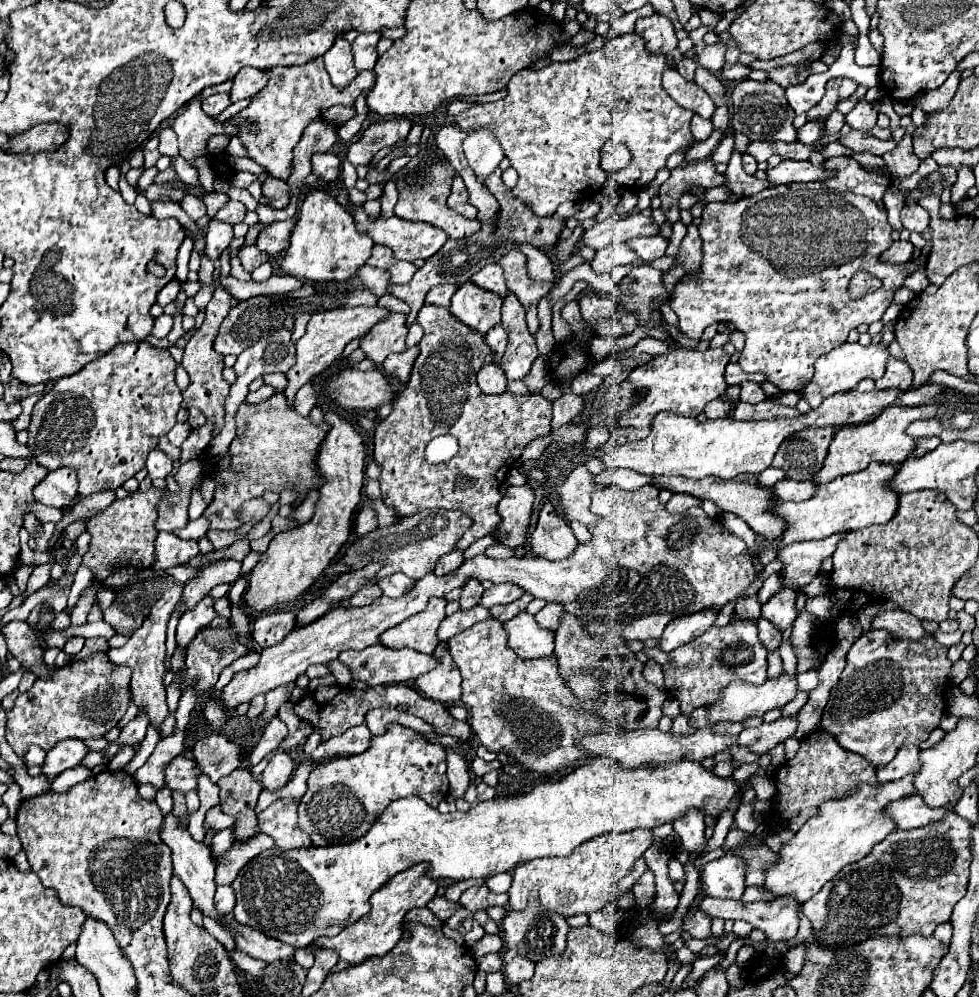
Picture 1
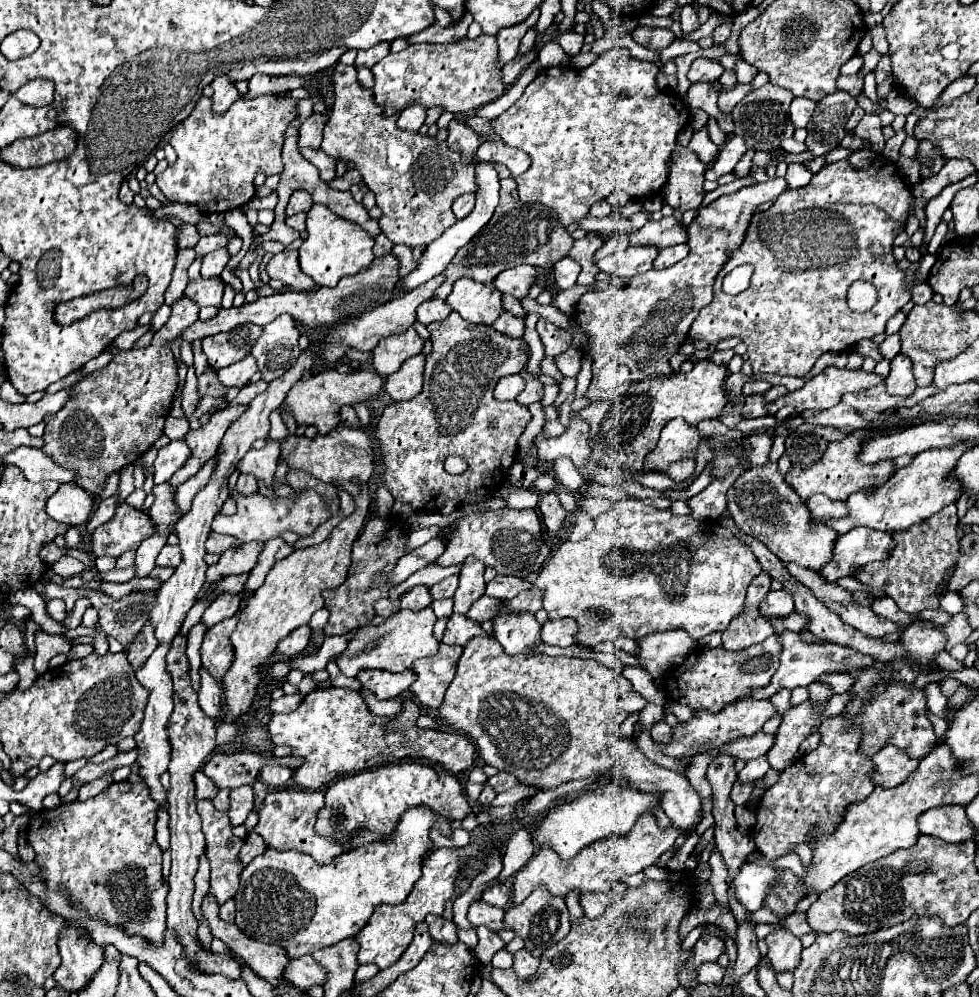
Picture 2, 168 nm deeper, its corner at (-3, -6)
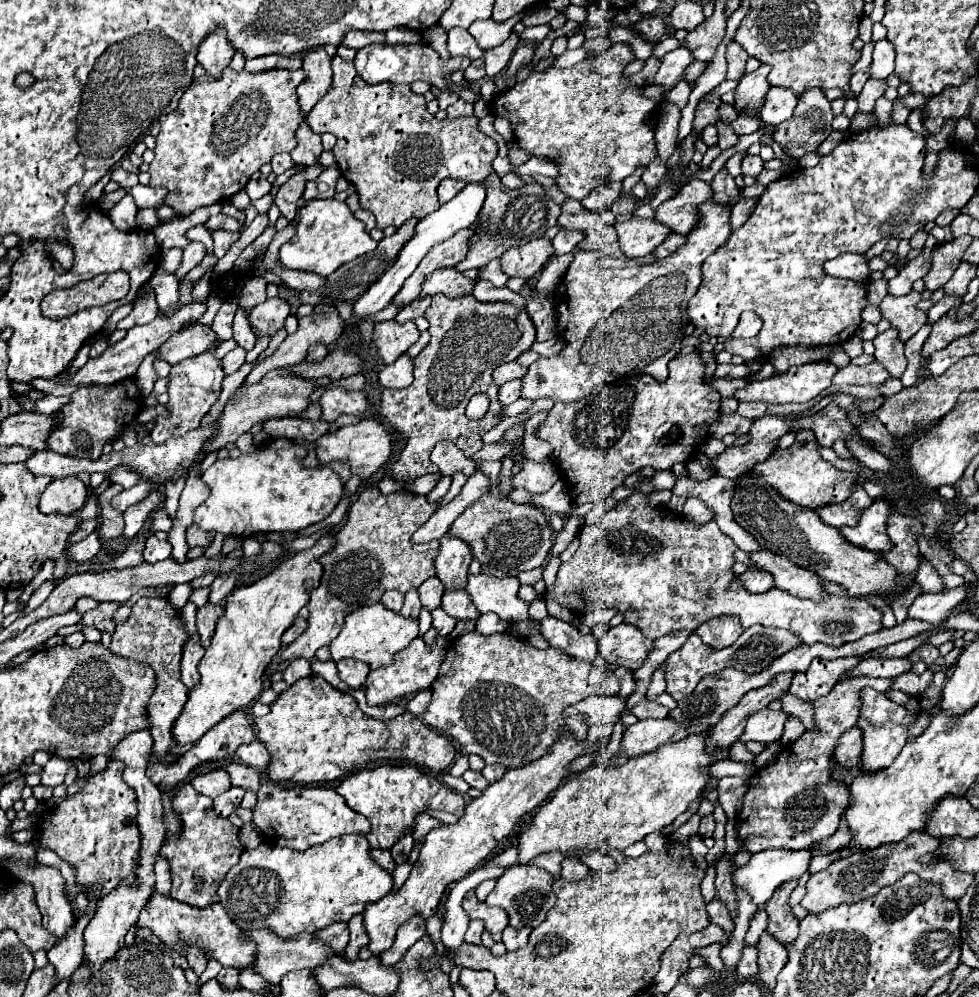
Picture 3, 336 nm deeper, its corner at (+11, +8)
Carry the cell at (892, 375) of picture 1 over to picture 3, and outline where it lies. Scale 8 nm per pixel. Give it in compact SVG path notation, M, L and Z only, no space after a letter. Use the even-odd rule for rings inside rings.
M894 328L878 334L874 338L876 346L876 360L890 372L892 378L900 378L904 368L906 368L906 358L904 358L904 344L898 340L898 332Z

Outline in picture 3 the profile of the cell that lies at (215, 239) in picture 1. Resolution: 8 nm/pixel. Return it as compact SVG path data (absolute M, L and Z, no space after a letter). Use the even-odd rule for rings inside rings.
M190 242L186 248L184 248L184 256L182 256L182 262L174 273L178 280L182 280L186 274L188 274L194 267L198 266L202 262L204 256L206 256L206 248L204 244L200 242Z

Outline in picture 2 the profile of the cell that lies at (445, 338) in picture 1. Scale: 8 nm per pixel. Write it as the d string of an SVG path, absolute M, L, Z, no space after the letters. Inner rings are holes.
M452 312L440 322L426 326L432 334L432 354L426 356L424 390L418 398L406 402L392 402L378 422L378 442L384 454L384 486L394 494L396 500L410 504L416 512L438 512L444 502L454 500L458 508L480 502L496 494L508 480L508 470L518 456L518 438L522 436L532 414L518 402L500 402L492 396L494 386L506 374L518 374L524 370L530 358L530 346L524 338L510 338L500 334L492 326L470 324L458 312ZM450 456L462 456L468 462L468 472L462 476L450 476L444 470L444 460Z

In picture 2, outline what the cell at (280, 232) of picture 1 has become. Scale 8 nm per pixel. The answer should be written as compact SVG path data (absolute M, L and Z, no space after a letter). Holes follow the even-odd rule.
M286 248L284 252L272 256L270 264L266 266L270 278L282 280L288 288L304 292L304 290L314 290L316 284L300 270L298 264L298 250L290 250Z

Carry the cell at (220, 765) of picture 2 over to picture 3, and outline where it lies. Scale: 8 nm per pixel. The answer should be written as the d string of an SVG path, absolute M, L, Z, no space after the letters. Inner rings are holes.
M224 760L218 762L222 770L226 770L230 774L230 780L234 786L242 786L242 788L250 788L250 790L258 790L260 786L260 776L252 766L244 766L240 762L232 762L232 760Z

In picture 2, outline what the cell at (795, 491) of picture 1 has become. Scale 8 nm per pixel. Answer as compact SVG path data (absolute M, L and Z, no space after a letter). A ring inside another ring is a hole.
M814 496L814 498L810 498L810 502L806 502L806 506L814 514L814 518L818 518L818 520L828 520L828 518L838 520L838 518L848 516L844 502L832 502L826 496Z

